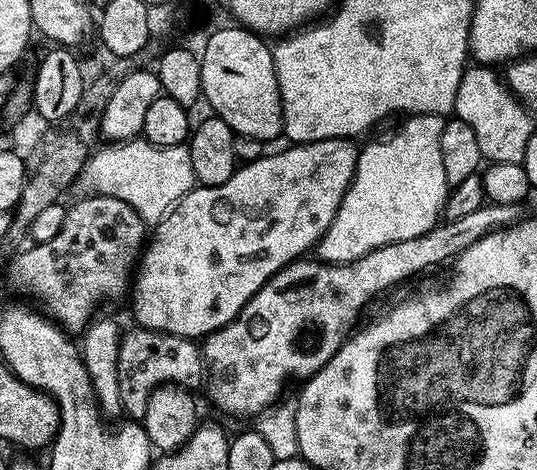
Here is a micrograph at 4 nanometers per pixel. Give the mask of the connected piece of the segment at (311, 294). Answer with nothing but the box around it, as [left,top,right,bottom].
[202,204,521,417]

